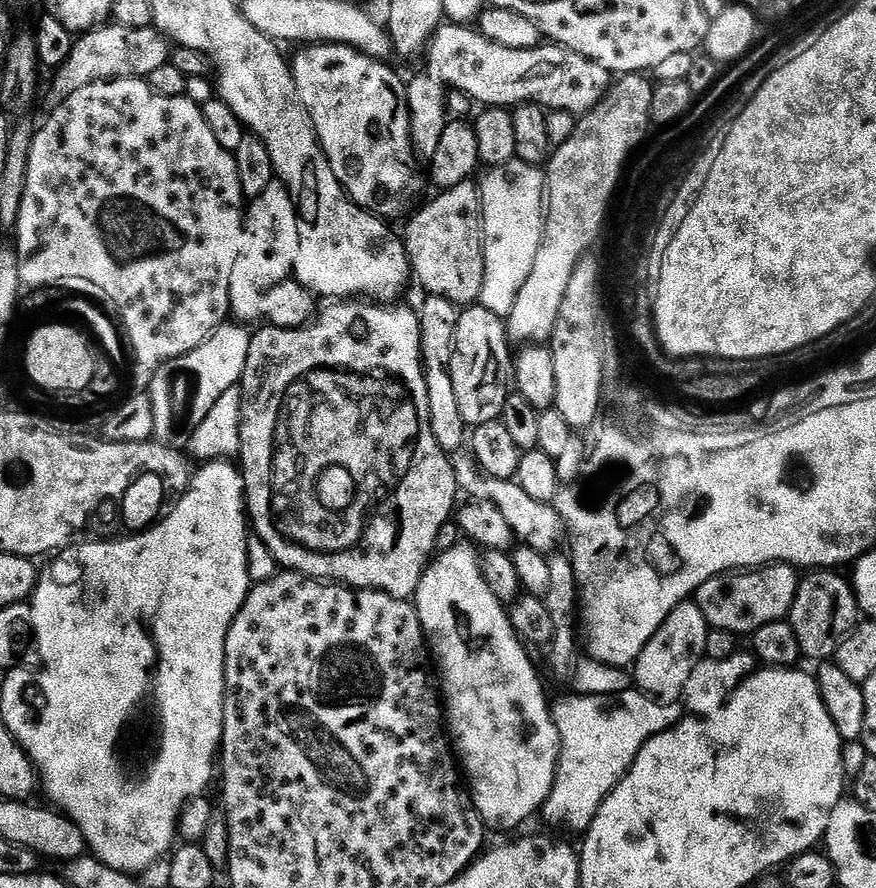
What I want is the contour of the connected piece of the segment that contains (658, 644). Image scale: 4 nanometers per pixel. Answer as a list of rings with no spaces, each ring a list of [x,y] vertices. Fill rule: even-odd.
[[[693,599],[683,600],[667,615],[633,665],[635,685],[642,693],[665,703],[677,703],[684,695],[687,679],[705,657],[710,629],[705,615]]]

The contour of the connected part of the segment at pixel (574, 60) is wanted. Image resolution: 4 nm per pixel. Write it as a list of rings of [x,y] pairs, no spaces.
[[[444,22],[440,25],[426,47],[427,66],[449,89],[457,88],[464,96],[477,100],[478,105],[489,109],[511,109],[520,104],[539,104],[545,110],[571,112],[576,118],[584,115],[602,102],[614,83],[613,73],[607,72],[596,62],[574,54],[569,48],[541,46],[530,50],[510,50],[490,38],[486,38],[475,27],[460,22]]]

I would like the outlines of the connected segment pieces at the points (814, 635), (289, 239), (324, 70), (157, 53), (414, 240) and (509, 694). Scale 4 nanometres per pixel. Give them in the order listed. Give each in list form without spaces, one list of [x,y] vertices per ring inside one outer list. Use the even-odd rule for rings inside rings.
[[[819,569],[801,579],[788,621],[794,627],[800,655],[805,659],[831,659],[844,636],[843,631],[834,630],[834,626],[840,622],[852,628],[858,622],[860,611],[856,593],[852,591],[851,581],[840,575],[834,570]]]
[[[273,182],[262,194],[254,197],[247,205],[244,214],[244,233],[238,262],[234,262],[234,274],[230,274],[230,312],[237,321],[252,326],[256,319],[264,316],[264,299],[274,286],[289,279],[294,273],[294,262],[298,262],[298,218],[296,217],[296,203],[292,201],[288,187],[279,182]]]
[[[317,43],[315,46],[301,47],[299,50],[301,50],[301,52],[298,53],[296,57],[291,57],[290,60],[296,93],[300,99],[300,104],[308,111],[308,117],[312,120],[316,137],[320,139],[321,150],[326,154],[326,158],[334,170],[338,182],[343,186],[344,191],[348,193],[348,197],[352,199],[352,203],[357,204],[359,208],[364,208],[367,212],[375,212],[376,215],[381,218],[389,218],[388,216],[398,215],[407,204],[413,203],[412,205],[415,205],[417,203],[416,195],[420,192],[420,180],[416,177],[416,160],[418,161],[418,153],[412,145],[411,120],[408,117],[405,81],[400,81],[399,74],[396,73],[394,69],[387,68],[390,67],[387,63],[374,60],[345,44]]]
[[[114,22],[89,29],[75,39],[68,58],[55,71],[48,92],[48,106],[56,107],[85,86],[106,80],[147,79],[152,72],[171,61],[172,44],[155,27],[134,29]]]
[[[469,179],[460,185],[437,191],[435,195],[437,196],[429,204],[421,203],[415,209],[417,212],[413,214],[408,229],[402,232],[411,275],[415,283],[417,280],[425,288],[423,291],[427,295],[446,298],[457,306],[475,305],[482,294],[484,281],[484,230],[480,218],[480,189]]]
[[[464,543],[456,544],[444,553],[441,551],[429,563],[428,569],[422,574],[422,582],[418,582],[414,603],[438,673],[446,728],[455,755],[462,765],[472,804],[489,829],[516,828],[543,809],[554,786],[560,754],[559,730],[555,725],[550,699],[544,693],[540,676],[524,649],[525,641],[512,628],[505,605],[500,603],[487,585],[481,557],[478,554],[476,557],[477,549],[471,543]]]

